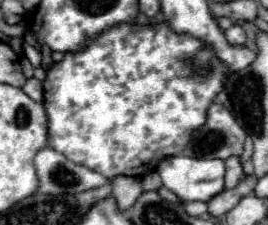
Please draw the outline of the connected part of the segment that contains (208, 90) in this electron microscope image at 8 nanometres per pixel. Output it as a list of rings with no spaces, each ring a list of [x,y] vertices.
[[[166,21],[156,25],[114,25],[96,35],[90,45],[68,51],[62,61],[52,65],[52,75],[46,71],[42,87],[48,117],[48,145],[70,161],[86,165],[108,179],[118,175],[142,179],[164,157],[184,151],[192,133],[206,123],[206,111],[224,89],[228,77],[228,67],[216,57],[210,45],[188,33],[172,31]]]

